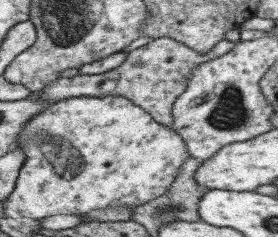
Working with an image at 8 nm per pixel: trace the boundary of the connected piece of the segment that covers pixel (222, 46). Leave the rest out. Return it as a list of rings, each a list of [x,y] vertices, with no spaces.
[[[156,38],[145,46],[140,46],[140,48],[129,52],[120,66],[116,66],[116,68],[112,68],[108,72],[96,75],[77,74],[72,77],[60,77],[58,80],[44,86],[42,92],[32,92],[27,98],[56,102],[70,97],[102,98],[120,96],[139,106],[160,126],[172,129],[172,102],[174,102],[174,98],[184,92],[192,69],[203,62],[223,56],[226,52],[232,50],[236,44],[237,42],[221,39],[209,52],[197,54],[184,44],[170,38]]]

